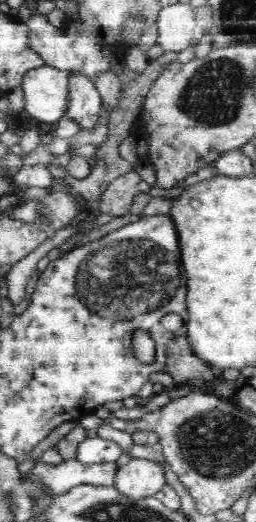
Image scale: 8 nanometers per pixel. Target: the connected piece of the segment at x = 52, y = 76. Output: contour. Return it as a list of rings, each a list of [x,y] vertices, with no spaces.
[[[43,65],[24,74],[25,109],[40,123],[58,122],[69,108],[69,74]]]

